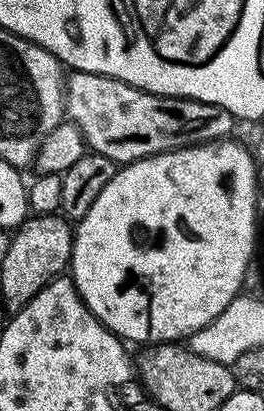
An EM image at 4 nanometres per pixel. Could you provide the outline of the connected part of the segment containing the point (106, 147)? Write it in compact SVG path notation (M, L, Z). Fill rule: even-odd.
M78 70L68 75L65 83L65 113L68 121L77 125L79 132L85 138L86 147L88 147L92 153L107 156L110 160L118 164L137 162L140 158L152 158L155 154L165 154L169 150L179 150L183 146L202 146L205 142L220 142L228 139L230 135L232 135L229 133L232 132L233 125L235 125L233 114L231 112L227 112L227 108L223 108L222 106L207 104L206 102L200 102L194 98L165 98L162 94L143 92L139 88L135 88L123 80L115 80L114 78L103 76L102 74L88 74L82 70Z

